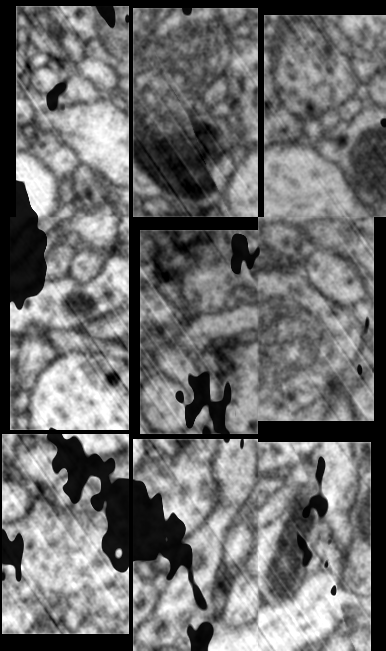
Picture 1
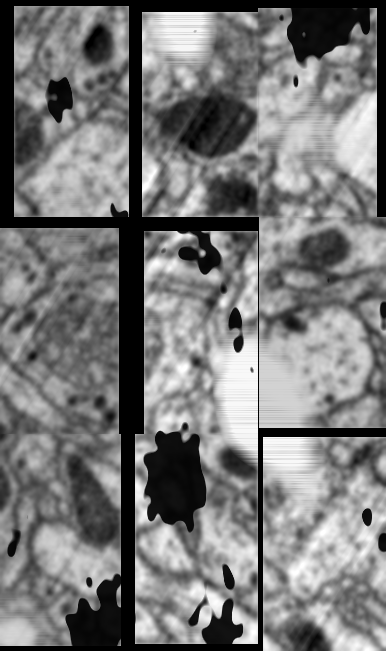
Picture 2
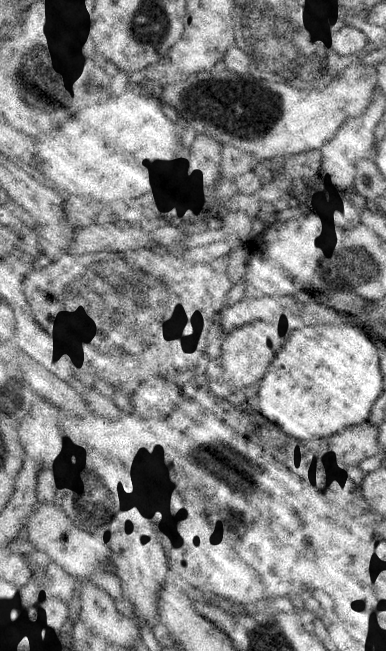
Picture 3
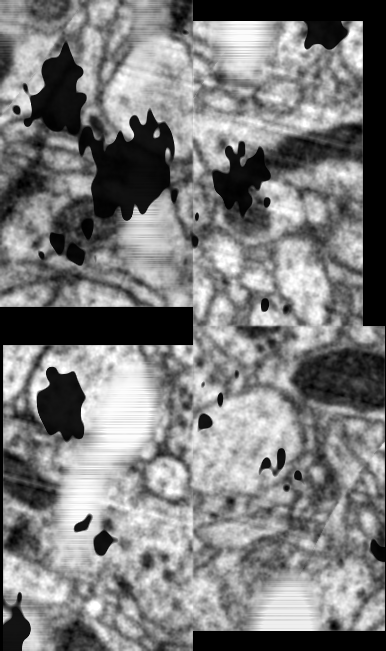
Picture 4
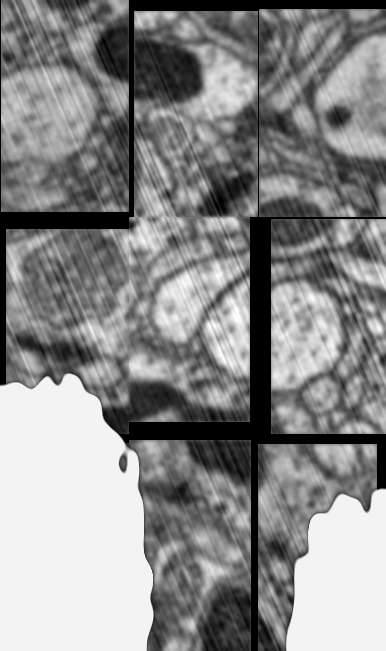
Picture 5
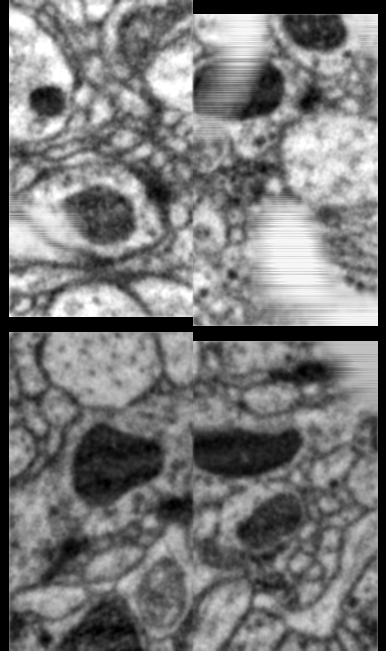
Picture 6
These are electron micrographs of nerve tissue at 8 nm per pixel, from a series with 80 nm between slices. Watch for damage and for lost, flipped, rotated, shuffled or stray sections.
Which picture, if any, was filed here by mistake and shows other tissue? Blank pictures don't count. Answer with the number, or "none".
none

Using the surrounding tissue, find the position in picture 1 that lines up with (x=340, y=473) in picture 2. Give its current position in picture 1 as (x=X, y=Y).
(x=66, y=507)

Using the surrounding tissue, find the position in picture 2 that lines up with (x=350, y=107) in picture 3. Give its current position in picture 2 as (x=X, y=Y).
(x=286, y=102)

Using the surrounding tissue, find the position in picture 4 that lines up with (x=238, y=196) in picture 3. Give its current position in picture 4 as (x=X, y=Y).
(x=361, y=491)

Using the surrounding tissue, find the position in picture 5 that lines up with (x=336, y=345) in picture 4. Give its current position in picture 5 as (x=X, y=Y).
(x=154, y=36)

